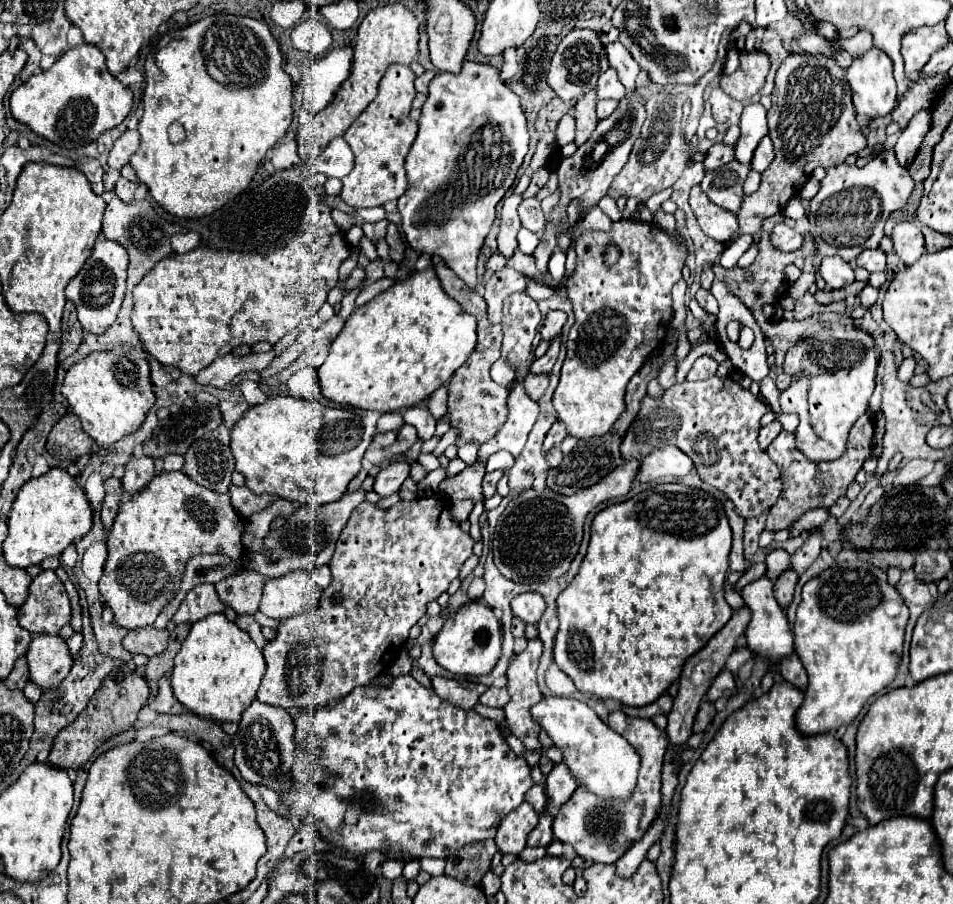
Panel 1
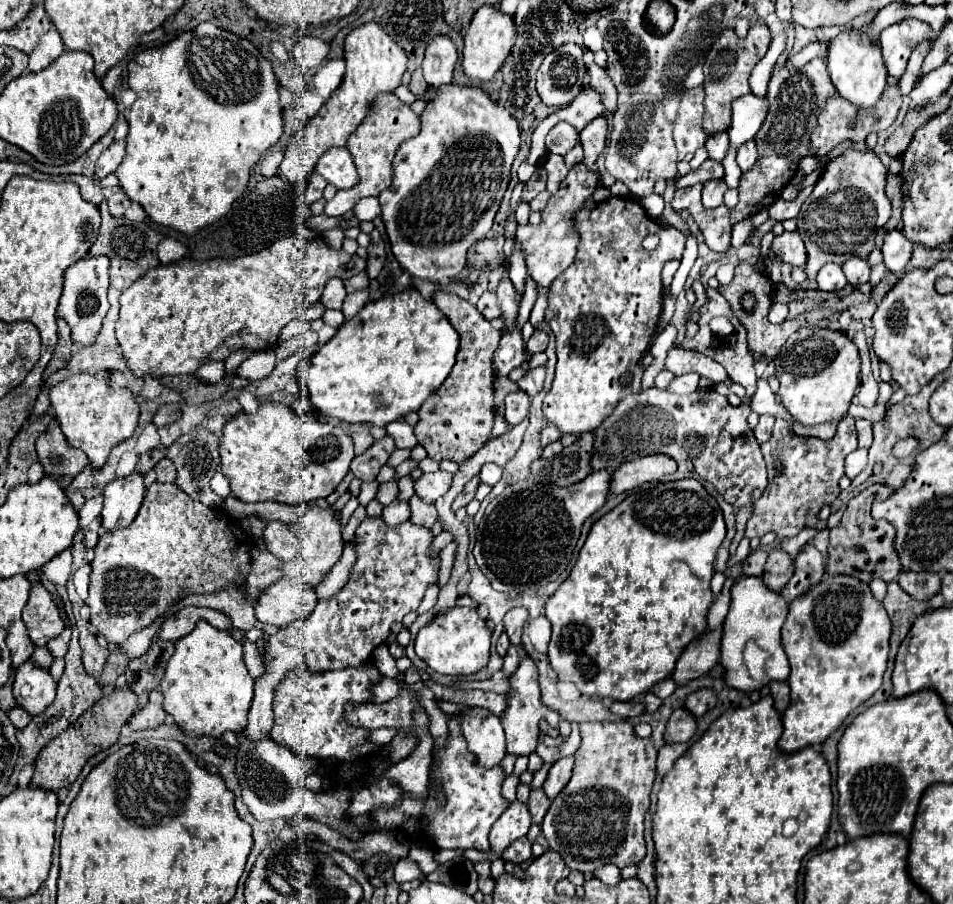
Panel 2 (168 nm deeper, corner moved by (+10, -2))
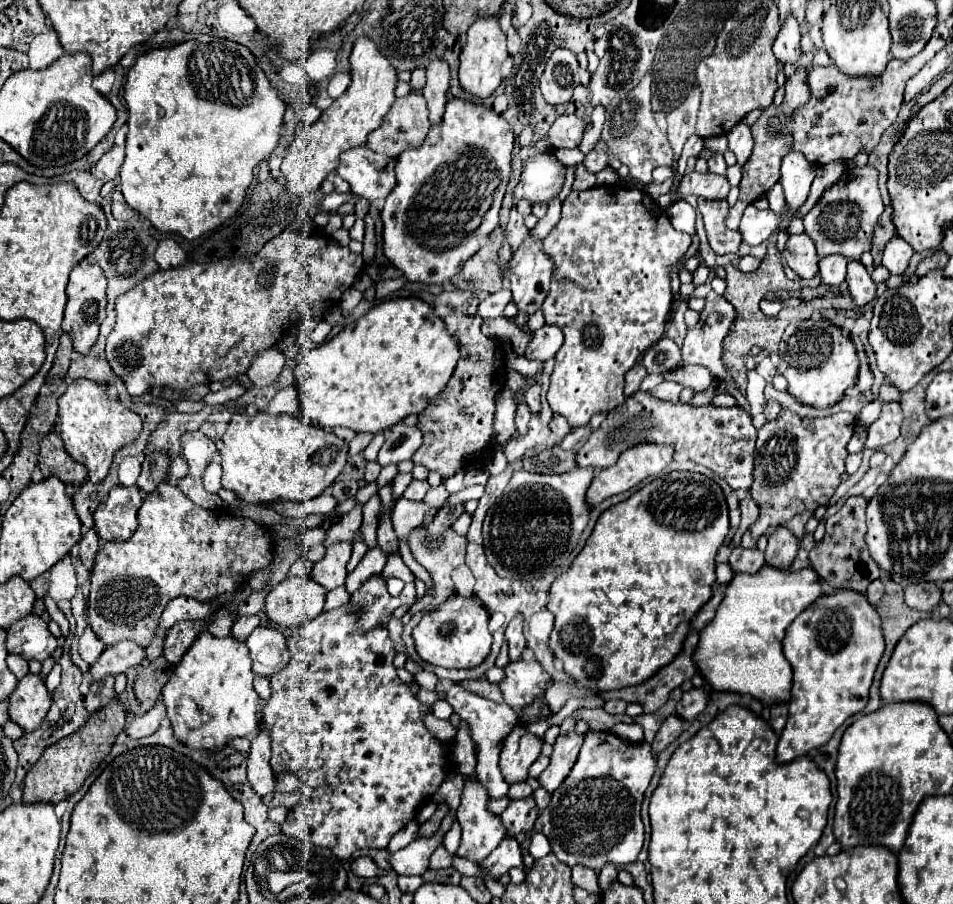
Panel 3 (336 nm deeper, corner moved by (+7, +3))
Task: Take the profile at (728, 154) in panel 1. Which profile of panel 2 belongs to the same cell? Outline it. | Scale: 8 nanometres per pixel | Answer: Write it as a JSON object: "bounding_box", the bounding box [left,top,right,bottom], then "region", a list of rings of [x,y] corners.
{"bounding_box":[675,158,723,190],"region":[[[709,158],[697,170],[693,170],[687,176],[675,180],[675,190],[693,186],[693,184],[699,184],[699,182],[707,182],[707,180],[721,180],[721,178],[723,178],[723,166],[721,166],[721,162],[715,162],[715,160]]]}

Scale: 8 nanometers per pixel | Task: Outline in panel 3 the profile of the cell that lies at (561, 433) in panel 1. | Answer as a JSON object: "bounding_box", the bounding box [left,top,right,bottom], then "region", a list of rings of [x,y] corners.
{"bounding_box":[550,415,572,437],"region":[[[554,415],[554,419],[550,421],[550,431],[556,435],[556,437],[564,437],[566,433],[570,433],[572,431],[572,427],[568,425],[568,421],[564,419],[564,417],[560,417],[560,415]]]}

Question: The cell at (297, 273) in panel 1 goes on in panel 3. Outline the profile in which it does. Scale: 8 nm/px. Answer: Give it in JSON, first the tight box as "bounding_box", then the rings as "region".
{"bounding_box":[106,229,362,397],"region":[[[290,229],[268,241],[254,257],[232,257],[204,265],[186,263],[174,269],[160,269],[118,297],[118,319],[106,341],[106,359],[134,397],[150,387],[168,385],[172,389],[188,389],[196,383],[236,377],[246,373],[254,353],[276,345],[294,325],[308,317],[324,317],[362,269],[362,255],[352,253],[338,241],[326,239],[324,235],[302,237]]]}

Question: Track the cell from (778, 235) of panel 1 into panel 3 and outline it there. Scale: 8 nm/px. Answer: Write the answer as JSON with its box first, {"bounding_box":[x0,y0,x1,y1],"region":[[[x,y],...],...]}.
{"bounding_box":[784,233,818,279],"region":[[[806,233],[790,235],[784,247],[784,261],[802,279],[812,279],[818,273],[818,255],[812,239]]]}

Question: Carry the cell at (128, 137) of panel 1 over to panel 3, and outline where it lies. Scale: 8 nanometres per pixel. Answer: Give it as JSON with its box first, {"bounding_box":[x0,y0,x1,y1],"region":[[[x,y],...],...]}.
{"bounding_box":[94,147,124,181],"region":[[[112,147],[98,163],[94,169],[94,177],[100,181],[112,181],[118,177],[118,169],[120,169],[124,161],[124,147]]]}

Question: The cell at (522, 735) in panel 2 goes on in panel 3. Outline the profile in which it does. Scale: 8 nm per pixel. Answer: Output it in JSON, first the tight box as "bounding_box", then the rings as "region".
{"bounding_box":[500,723,542,783],"region":[[[520,723],[506,737],[500,753],[500,771],[508,783],[526,781],[528,767],[538,759],[542,751],[542,739],[528,731],[528,725]]]}

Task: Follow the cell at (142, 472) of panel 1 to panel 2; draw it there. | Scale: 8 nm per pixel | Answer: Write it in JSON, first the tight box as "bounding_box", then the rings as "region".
{"bounding_box":[101,472,143,530],"region":[[[137,472],[123,480],[113,480],[111,484],[107,484],[103,492],[105,504],[101,512],[101,526],[105,530],[127,528],[141,508],[143,494],[143,476]]]}

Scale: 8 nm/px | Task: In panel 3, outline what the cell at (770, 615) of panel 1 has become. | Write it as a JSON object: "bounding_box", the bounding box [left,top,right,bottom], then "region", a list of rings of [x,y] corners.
{"bounding_box":[694,565,822,703],"region":[[[764,565],[754,575],[734,575],[714,619],[702,629],[694,653],[694,661],[704,679],[716,691],[750,693],[764,703],[788,701],[792,689],[792,667],[782,653],[784,631],[802,609],[820,595],[822,589],[818,585],[818,575],[812,569],[784,573]]]}

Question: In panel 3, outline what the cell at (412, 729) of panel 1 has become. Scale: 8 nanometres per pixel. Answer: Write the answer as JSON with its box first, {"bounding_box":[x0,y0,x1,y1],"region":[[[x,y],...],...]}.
{"bounding_box":[456,775,506,861],"region":[[[474,775],[466,777],[464,791],[462,791],[462,803],[458,807],[458,823],[462,827],[462,843],[460,843],[460,849],[456,855],[472,859],[472,861],[484,861],[498,847],[502,837],[506,835],[500,817],[488,811],[488,803],[490,803],[488,789]]]}

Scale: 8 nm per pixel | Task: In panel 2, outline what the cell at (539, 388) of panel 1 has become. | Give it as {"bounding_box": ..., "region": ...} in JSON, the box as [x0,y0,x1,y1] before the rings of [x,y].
{"bounding_box":[505,392,529,426],"region":[[[525,392],[507,394],[505,398],[505,420],[515,426],[519,424],[529,412],[529,396]]]}

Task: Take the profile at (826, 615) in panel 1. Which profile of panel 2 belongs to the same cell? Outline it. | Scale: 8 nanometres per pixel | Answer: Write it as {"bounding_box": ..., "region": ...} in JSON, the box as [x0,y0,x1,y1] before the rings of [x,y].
{"bounding_box":[777,576,891,754],"region":[[[827,576],[825,582],[815,584],[807,594],[791,602],[791,610],[781,632],[781,644],[791,666],[791,676],[789,676],[791,704],[781,718],[783,736],[777,742],[781,752],[791,754],[805,746],[821,744],[843,724],[843,720],[855,708],[859,708],[881,688],[881,678],[887,668],[887,656],[889,656],[889,636],[891,636],[891,620],[883,604],[873,598],[869,584],[859,582],[857,578]]]}

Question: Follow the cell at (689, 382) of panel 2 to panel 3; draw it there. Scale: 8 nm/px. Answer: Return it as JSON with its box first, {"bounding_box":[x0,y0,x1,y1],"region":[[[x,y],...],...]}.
{"bounding_box":[650,381,684,401],"region":[[[664,381],[664,383],[660,383],[658,387],[654,387],[650,393],[654,393],[654,397],[658,397],[658,399],[678,401],[678,395],[680,395],[682,389],[684,389],[684,387],[682,387],[680,383],[668,383],[668,381]]]}

